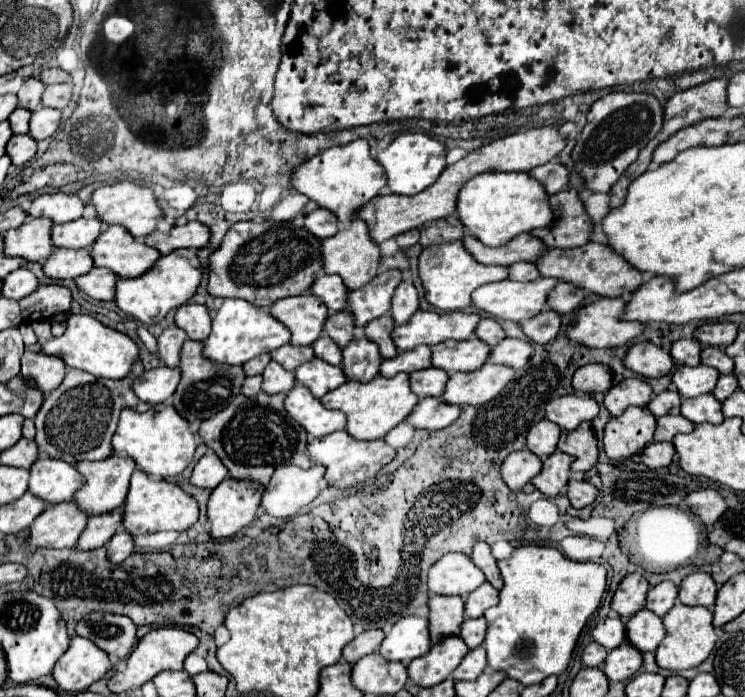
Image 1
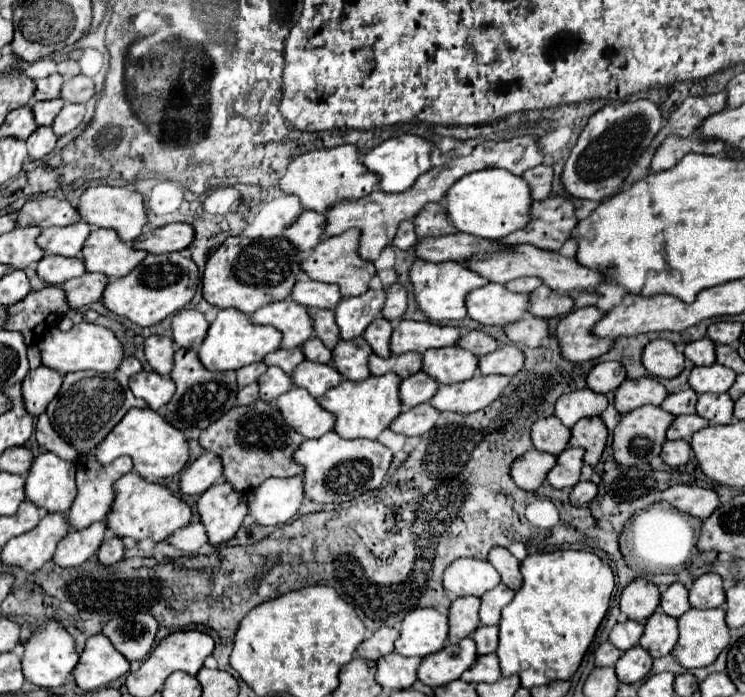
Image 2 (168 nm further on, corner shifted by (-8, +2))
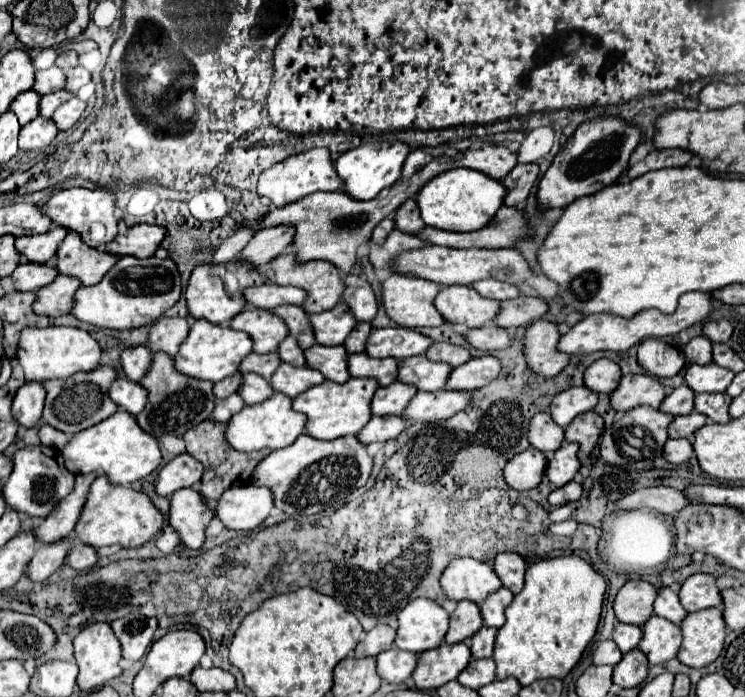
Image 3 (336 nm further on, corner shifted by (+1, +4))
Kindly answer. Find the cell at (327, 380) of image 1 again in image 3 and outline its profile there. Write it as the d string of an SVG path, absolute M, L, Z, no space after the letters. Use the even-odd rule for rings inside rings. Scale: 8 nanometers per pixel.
M280 364L278 370L274 372L274 376L270 378L270 386L274 388L274 392L280 392L288 398L296 398L298 394L302 394L304 390L322 384L324 376L316 370L308 370L306 366L296 368L296 366L288 366L288 364Z

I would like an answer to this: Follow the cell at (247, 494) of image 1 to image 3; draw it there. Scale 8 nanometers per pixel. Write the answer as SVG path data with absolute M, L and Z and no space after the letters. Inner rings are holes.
M194 488L176 490L170 498L168 524L176 530L186 548L198 550L204 544L204 530L212 516L212 510L200 502L200 492Z

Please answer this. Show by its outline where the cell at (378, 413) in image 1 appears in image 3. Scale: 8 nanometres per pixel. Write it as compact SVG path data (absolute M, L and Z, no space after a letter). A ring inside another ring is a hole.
M350 378L344 384L324 380L322 384L294 398L292 408L306 416L304 434L318 438L318 440L334 440L346 434L358 434L358 430L366 426L366 422L372 418L370 402L372 402L372 394L376 392L376 388L378 386L376 382L372 382L372 378Z

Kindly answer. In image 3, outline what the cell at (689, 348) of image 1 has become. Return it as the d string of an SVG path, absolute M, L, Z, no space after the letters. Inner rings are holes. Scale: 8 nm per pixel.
M698 336L692 338L686 346L684 346L684 358L687 363L707 365L710 364L712 359L712 342L706 336Z

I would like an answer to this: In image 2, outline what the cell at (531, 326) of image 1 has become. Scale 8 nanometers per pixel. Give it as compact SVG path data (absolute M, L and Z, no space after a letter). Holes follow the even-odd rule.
M525 316L523 320L505 326L505 334L515 344L525 346L541 346L541 340L549 336L549 324L545 318L539 316Z

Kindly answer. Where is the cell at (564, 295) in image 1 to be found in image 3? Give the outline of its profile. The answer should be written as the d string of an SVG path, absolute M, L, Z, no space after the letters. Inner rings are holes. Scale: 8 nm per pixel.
M518 296L514 300L500 302L500 310L496 314L496 326L500 328L518 328L526 326L528 322L538 320L548 310L546 302L540 298Z

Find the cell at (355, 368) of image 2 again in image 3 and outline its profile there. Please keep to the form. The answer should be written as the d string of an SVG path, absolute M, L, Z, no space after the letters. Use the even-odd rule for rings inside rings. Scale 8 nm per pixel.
M314 344L308 350L304 350L304 358L306 358L306 366L312 370L318 370L324 374L326 380L332 382L346 382L350 378L348 374L348 366L346 366L346 356L348 352L344 350L344 346L320 346Z

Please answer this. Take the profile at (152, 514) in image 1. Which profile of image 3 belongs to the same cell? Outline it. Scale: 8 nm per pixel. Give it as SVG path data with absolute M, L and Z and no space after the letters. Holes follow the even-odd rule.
M98 476L90 486L80 518L74 526L74 536L94 548L114 544L120 544L122 548L138 548L152 536L156 536L162 524L164 514L154 508L154 504L144 492L136 492L128 486L108 486L104 476Z

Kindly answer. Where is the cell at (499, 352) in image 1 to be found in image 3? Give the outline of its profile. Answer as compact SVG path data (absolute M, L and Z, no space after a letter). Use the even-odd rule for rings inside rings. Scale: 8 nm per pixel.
M482 356L468 360L466 364L454 368L448 376L446 390L478 390L492 382L500 374L500 362L492 356Z

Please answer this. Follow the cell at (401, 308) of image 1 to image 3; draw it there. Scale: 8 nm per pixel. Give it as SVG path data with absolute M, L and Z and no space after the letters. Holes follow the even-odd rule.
M346 274L342 278L344 278L342 302L348 306L348 310L354 314L358 322L370 322L378 310L378 302L370 284L364 278L352 274Z

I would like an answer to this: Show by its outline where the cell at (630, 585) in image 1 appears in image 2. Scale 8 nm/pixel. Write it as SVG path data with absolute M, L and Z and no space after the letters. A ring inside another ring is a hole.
M635 578L621 594L619 606L621 612L627 614L631 620L645 622L659 606L659 586L645 580L645 578Z

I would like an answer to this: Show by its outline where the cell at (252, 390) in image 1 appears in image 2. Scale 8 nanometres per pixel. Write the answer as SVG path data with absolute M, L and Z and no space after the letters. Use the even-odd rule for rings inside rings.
M253 382L253 384L247 384L239 390L239 404L253 404L253 400L259 398L259 384Z

